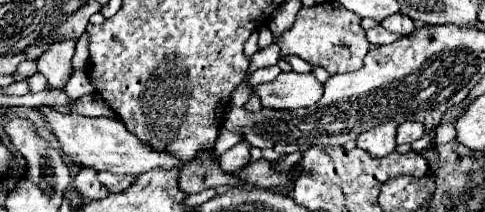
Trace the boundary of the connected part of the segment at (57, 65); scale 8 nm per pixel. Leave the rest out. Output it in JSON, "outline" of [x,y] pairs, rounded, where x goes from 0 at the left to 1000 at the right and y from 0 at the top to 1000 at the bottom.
{"outline":[[[120,193],[91,241],[91,259],[78,278],[78,335],[99,373],[107,420],[132,420],[144,344],[148,344],[148,259],[153,259],[157,193]]]}

